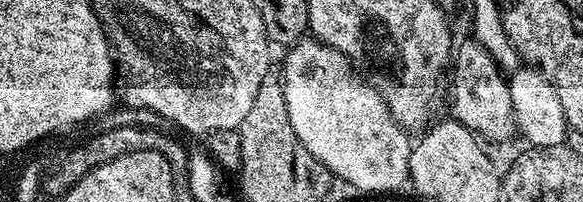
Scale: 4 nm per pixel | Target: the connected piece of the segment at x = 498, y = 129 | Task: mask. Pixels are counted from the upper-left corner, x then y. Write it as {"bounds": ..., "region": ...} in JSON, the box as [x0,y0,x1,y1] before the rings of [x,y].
{"bounds":[450,37,514,141],"region":[[[472,37],[455,48],[450,69],[453,118],[483,140],[504,141],[514,137],[514,112],[511,109],[509,82],[490,53]]]}

